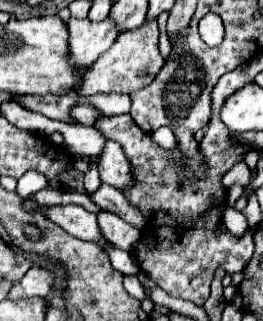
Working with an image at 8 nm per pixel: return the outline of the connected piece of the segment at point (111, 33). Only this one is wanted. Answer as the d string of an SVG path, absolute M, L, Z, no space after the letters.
M107 17L103 21L91 19L69 19L69 57L75 65L87 67L97 61L101 53L105 53L113 41L119 37L117 23Z

